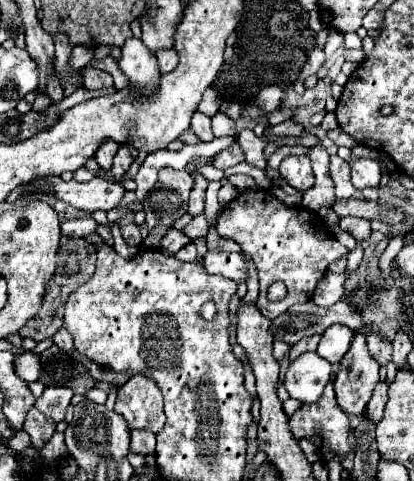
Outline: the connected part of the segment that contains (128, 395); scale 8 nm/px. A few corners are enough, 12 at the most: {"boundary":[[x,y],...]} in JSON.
{"boundary":[[143,374],[119,388],[129,430],[165,424],[161,390]]}

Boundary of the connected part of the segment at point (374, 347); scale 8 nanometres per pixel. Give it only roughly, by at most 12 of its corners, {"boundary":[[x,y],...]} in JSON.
{"boundary":[[367,334],[369,354],[379,366],[391,362],[391,344]]}

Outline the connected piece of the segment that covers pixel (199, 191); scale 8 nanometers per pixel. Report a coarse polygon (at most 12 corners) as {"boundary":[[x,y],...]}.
{"boundary":[[195,172],[187,212],[197,216],[205,208],[207,180]]}

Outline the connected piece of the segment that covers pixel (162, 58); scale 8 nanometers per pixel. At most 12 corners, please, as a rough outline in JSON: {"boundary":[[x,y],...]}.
{"boundary":[[173,48],[157,50],[159,74],[171,72],[179,64]]}

